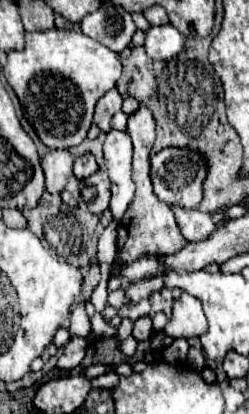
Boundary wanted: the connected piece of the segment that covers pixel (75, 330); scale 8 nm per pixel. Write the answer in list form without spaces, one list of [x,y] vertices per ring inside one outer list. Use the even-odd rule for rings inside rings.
[[[77,304],[73,314],[71,314],[71,326],[69,326],[71,336],[81,336],[87,340],[89,336],[89,316],[85,312],[85,304]]]

